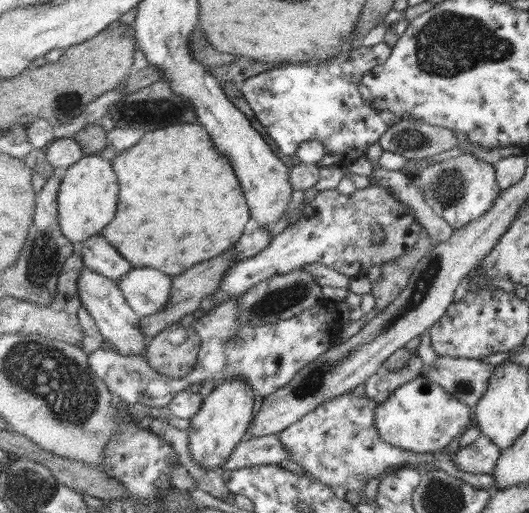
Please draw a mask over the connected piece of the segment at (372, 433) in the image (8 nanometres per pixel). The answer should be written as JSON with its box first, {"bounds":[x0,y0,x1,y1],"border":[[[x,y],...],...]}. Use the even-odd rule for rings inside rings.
{"bounds":[279,392,496,491],"border":[[[346,392],[326,400],[300,421],[290,424],[289,428],[279,433],[280,441],[289,449],[289,459],[301,465],[307,472],[306,475],[319,479],[332,488],[342,485],[347,491],[354,491],[360,489],[368,479],[376,479],[382,473],[392,473],[406,467],[418,470],[423,463],[430,463],[436,470],[441,470],[450,477],[457,477],[472,487],[496,491],[492,474],[463,472],[454,465],[453,455],[450,453],[416,453],[390,445],[382,439],[377,428],[379,404],[368,395],[356,397],[353,392]]]}

